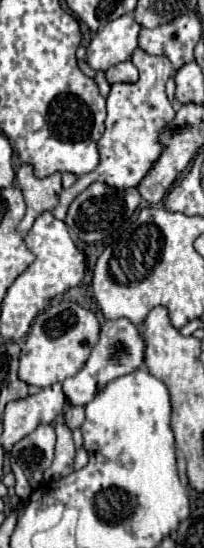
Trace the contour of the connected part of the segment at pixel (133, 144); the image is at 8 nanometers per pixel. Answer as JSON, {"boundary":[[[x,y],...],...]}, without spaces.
{"boundary":[[[139,48],[133,52],[131,62],[139,70],[139,80],[133,82],[133,84],[113,84],[111,86],[111,92],[107,96],[105,132],[99,140],[101,162],[93,172],[89,172],[85,176],[79,176],[73,186],[69,186],[61,192],[59,204],[53,210],[53,216],[59,218],[59,220],[65,220],[69,204],[89,184],[105,182],[105,184],[115,186],[115,188],[137,186],[161,154],[161,144],[157,140],[159,132],[175,116],[175,110],[173,110],[173,106],[171,106],[171,102],[167,100],[167,94],[165,94],[165,82],[175,74],[175,68],[171,66],[171,62],[167,58],[151,56],[151,54],[147,54]]]}

